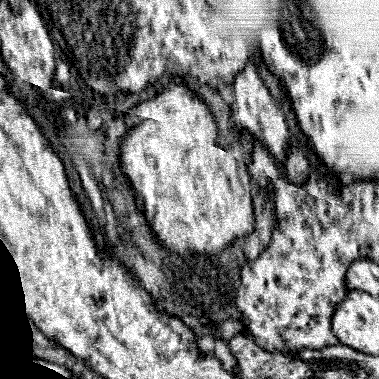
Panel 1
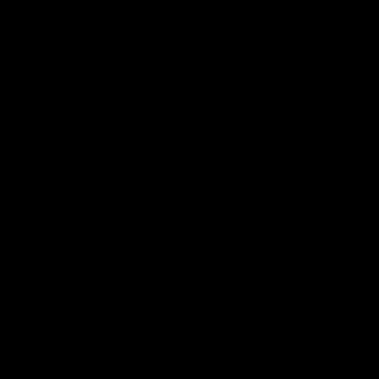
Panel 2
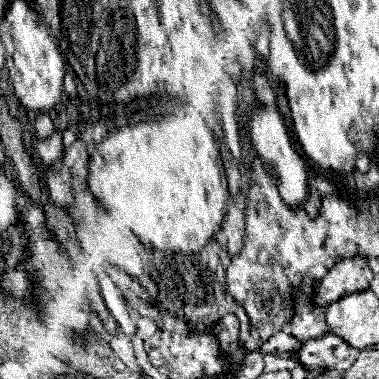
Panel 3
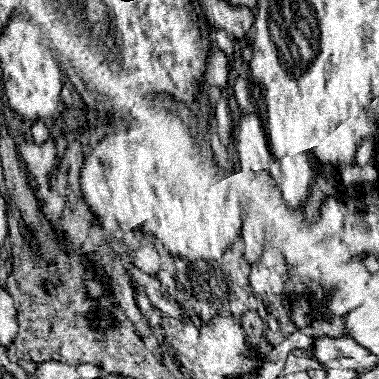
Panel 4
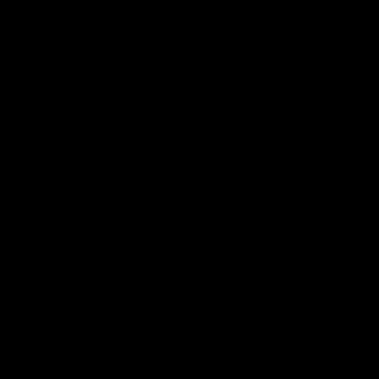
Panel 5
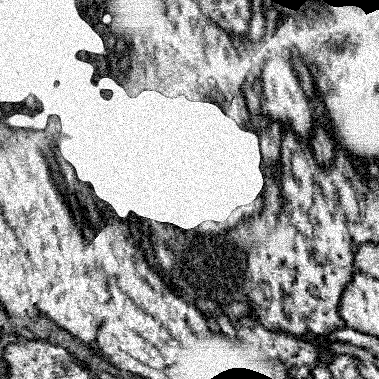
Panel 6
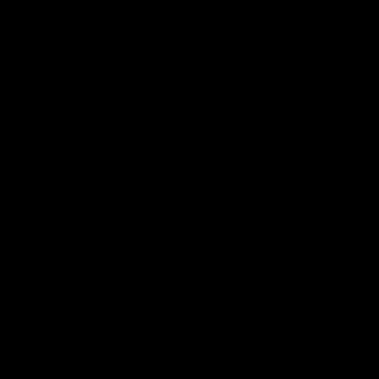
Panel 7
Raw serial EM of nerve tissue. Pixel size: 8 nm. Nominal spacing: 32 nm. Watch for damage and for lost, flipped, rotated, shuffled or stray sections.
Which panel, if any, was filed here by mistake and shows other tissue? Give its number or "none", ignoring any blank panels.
none

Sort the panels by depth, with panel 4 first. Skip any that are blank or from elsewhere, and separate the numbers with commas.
4, 3, 1, 6

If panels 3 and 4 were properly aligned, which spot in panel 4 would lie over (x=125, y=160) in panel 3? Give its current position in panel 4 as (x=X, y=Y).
(x=122, y=162)

